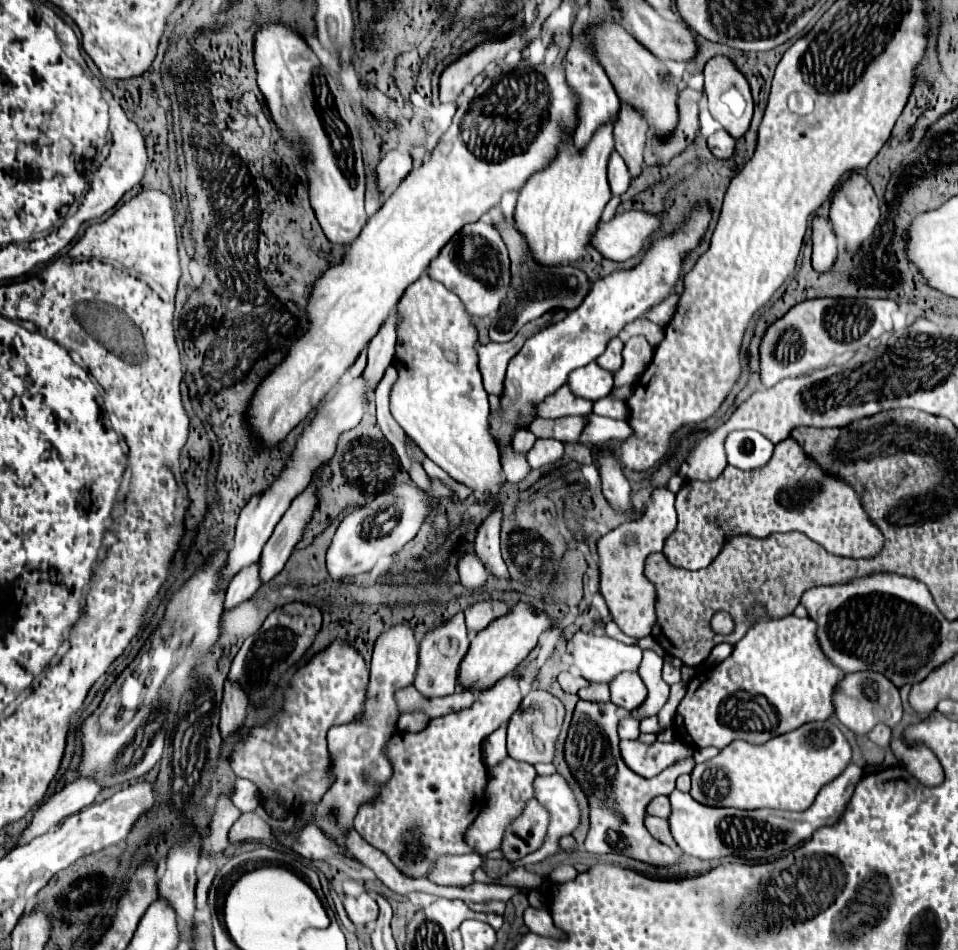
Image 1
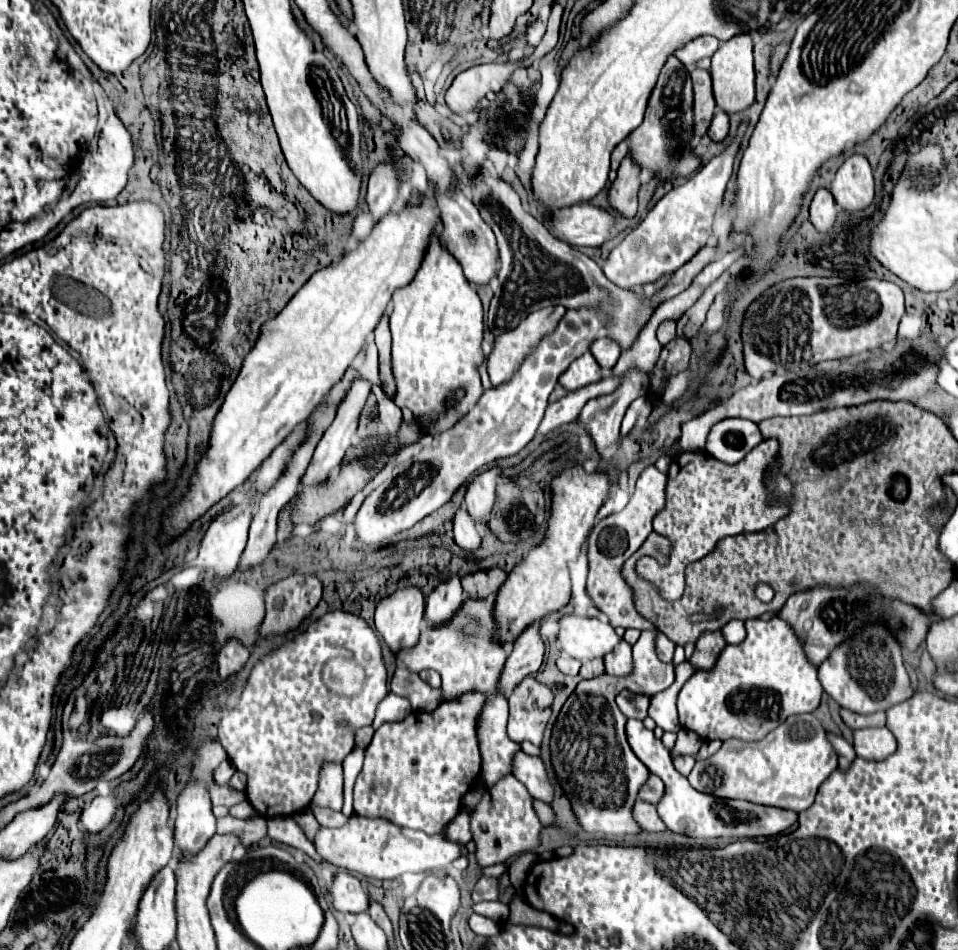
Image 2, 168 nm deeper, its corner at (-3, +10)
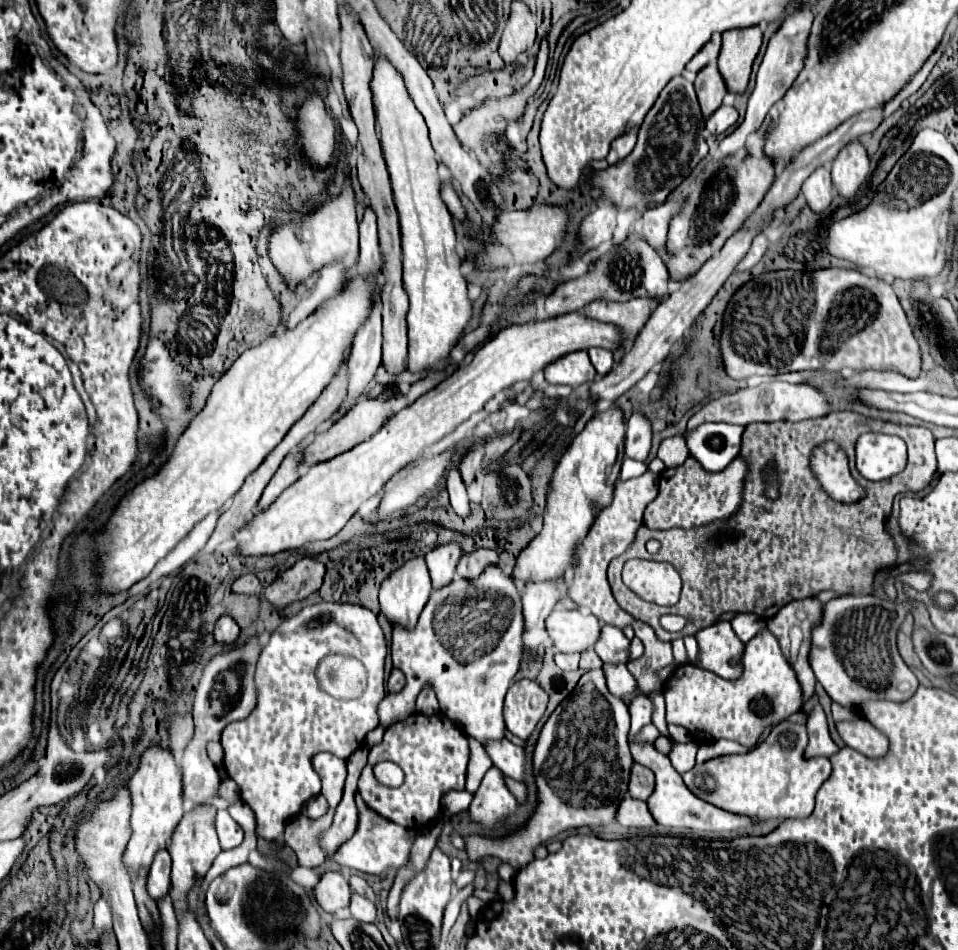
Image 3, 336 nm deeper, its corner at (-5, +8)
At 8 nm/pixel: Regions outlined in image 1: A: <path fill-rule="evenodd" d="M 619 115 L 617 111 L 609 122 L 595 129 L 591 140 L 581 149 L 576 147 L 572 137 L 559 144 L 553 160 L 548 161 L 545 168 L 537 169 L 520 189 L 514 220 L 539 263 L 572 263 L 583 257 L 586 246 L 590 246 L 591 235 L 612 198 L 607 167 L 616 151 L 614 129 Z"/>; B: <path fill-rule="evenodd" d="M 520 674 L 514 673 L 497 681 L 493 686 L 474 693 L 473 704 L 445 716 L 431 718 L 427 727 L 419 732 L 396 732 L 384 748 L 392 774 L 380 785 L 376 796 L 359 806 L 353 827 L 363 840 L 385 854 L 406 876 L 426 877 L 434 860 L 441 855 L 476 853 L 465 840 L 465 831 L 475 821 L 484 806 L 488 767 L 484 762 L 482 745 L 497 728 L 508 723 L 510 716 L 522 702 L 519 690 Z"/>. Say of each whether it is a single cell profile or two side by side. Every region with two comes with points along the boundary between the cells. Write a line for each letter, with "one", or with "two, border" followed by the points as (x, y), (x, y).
A: one
B: one

